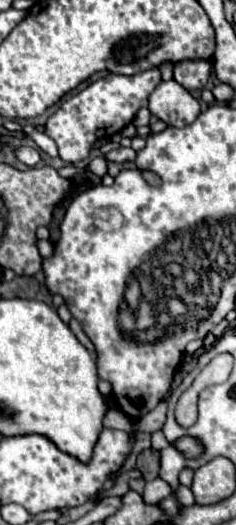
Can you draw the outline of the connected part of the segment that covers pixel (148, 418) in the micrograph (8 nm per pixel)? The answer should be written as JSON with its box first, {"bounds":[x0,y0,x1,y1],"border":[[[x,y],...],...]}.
{"bounds":[138,399,168,433],"border":[[[162,399],[152,411],[148,411],[148,413],[138,421],[138,429],[140,429],[140,431],[148,431],[148,433],[162,429],[164,419],[166,419],[166,409],[168,409],[168,401]]]}

